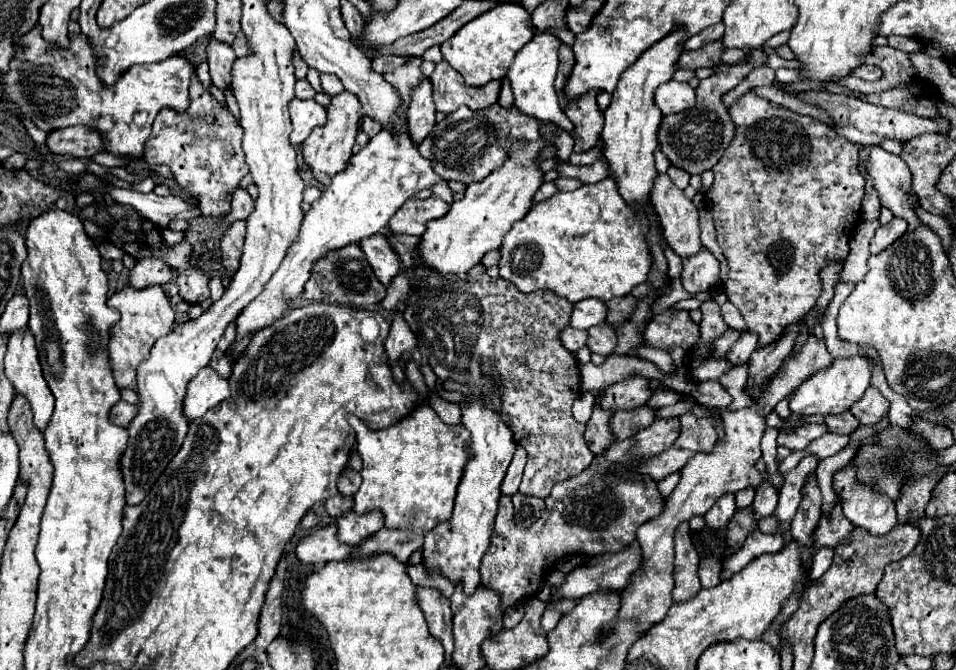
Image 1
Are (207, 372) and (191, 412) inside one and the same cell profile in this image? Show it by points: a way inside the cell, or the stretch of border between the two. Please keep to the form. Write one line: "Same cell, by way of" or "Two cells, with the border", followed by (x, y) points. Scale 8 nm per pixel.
Same cell, by way of (202, 393)

